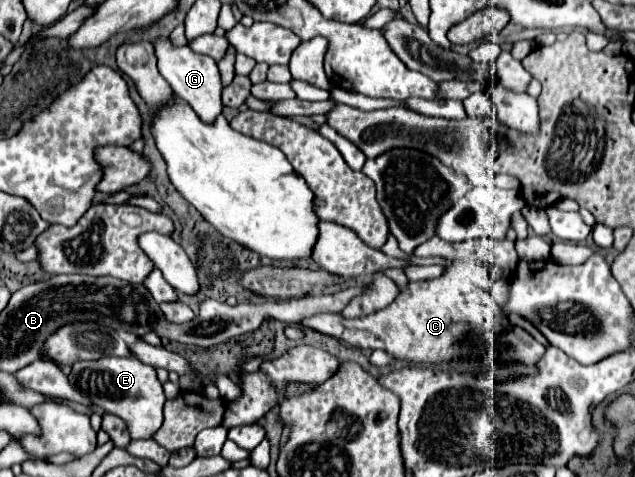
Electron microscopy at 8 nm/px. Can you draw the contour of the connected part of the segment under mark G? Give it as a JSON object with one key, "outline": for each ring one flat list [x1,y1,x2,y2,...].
{"outline":[[160,36,152,44,158,58,158,70,164,76,164,80,170,84,174,94,186,100,200,120,214,122,216,116,222,112,222,100,220,100,222,82,220,82,220,72,216,62,210,56,196,54,190,46,174,46,168,36]]}

